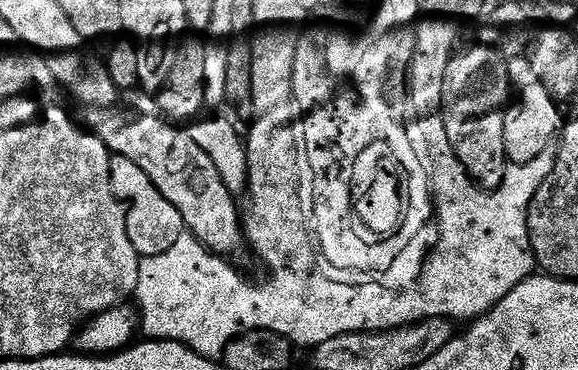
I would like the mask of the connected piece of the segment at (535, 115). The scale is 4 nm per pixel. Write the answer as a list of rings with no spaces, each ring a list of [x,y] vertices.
[[[527,55],[511,57],[508,60],[508,73],[512,79],[513,97],[504,114],[506,154],[513,164],[529,164],[557,139],[562,128],[561,105],[548,93],[546,86],[542,86],[542,78],[534,74],[534,66]]]

